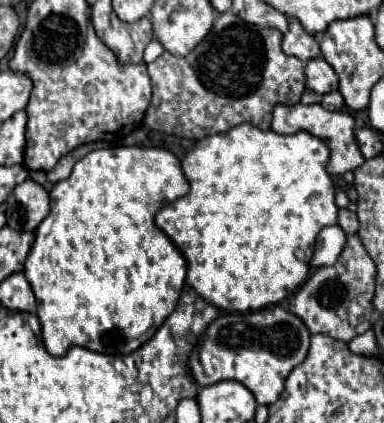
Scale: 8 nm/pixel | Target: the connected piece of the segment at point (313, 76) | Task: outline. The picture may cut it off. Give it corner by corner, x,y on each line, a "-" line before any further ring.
322,57
310,59
304,67
304,73
306,73
306,87
320,95
338,89
338,75

